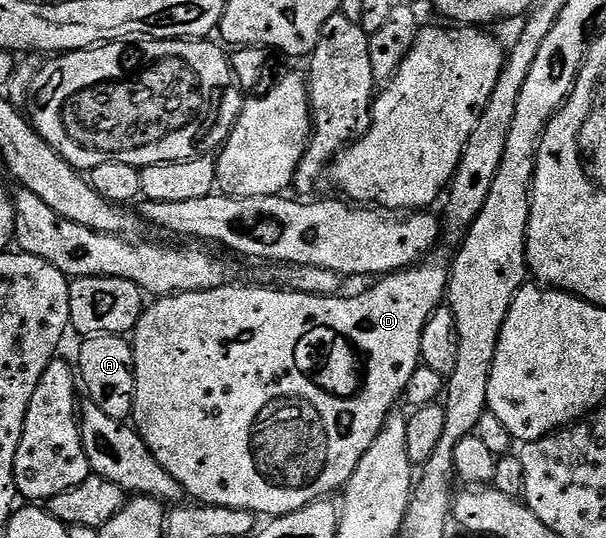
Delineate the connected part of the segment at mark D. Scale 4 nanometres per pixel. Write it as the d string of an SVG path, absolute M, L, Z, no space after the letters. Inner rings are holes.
M435 256L427 257L416 266L411 266L408 270L398 270L394 274L388 274L377 279L378 282L371 290L366 290L363 294L354 294L351 298L342 298L343 296L312 296L311 294L298 294L289 288L267 288L265 285L258 286L234 286L235 284L227 284L216 288L215 290L197 290L196 292L188 292L187 294L171 294L169 298L158 298L157 300L143 309L137 326L132 331L132 345L134 347L134 379L136 380L136 388L134 389L134 412L132 415L132 425L137 430L138 435L144 440L144 444L148 444L148 448L152 452L152 456L156 456L156 460L166 471L171 474L182 485L183 491L187 495L190 494L195 503L204 506L223 506L224 508L240 508L247 510L248 513L255 516L277 516L279 514L295 513L298 509L312 505L313 502L325 499L333 490L341 491L349 482L352 472L356 472L356 464L360 464L360 460L364 456L364 452L368 452L368 448L372 448L372 444L376 440L376 436L380 432L380 428L384 428L386 417L395 413L394 406L405 395L408 380L412 379L412 374L418 369L422 353L420 352L420 340L424 336L424 328L428 324L428 320L432 316L432 312L443 305L444 299L448 294L448 283L450 281L450 271L447 263L441 262Z

